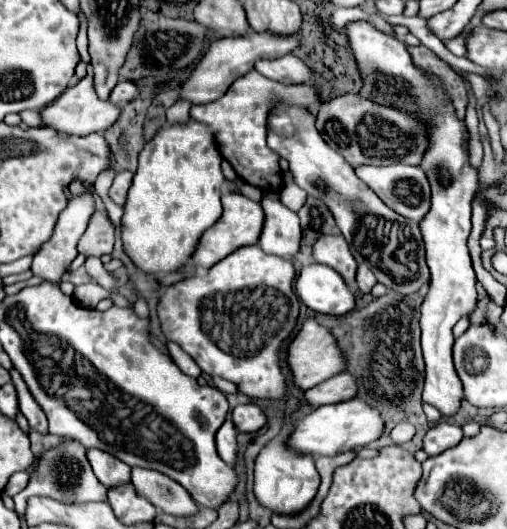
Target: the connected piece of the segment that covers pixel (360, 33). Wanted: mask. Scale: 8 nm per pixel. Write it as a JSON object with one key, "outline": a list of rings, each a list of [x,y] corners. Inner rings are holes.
{"outline":[[[365,21],[349,23],[347,37],[365,81],[361,95],[383,105],[397,105],[409,113],[417,113],[431,123],[431,147],[421,163],[433,193],[431,209],[421,219],[421,235],[425,241],[427,265],[431,269],[431,289],[421,305],[419,321],[421,347],[427,365],[423,401],[437,407],[441,415],[449,417],[459,411],[463,399],[461,381],[453,371],[451,361],[451,329],[463,315],[469,315],[475,309],[475,271],[471,267],[467,239],[471,233],[471,201],[479,189],[479,173],[469,165],[465,121],[455,117],[453,107],[439,89],[439,81],[413,65],[405,43],[377,31]]]}

